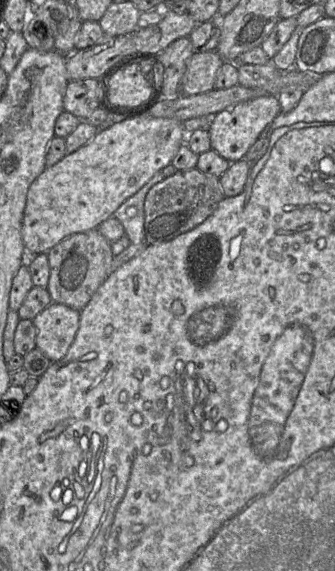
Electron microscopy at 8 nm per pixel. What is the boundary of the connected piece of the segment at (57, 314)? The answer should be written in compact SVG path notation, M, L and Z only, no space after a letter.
M52 302L33 320L37 329L36 348L51 362L62 359L79 329L80 311Z

